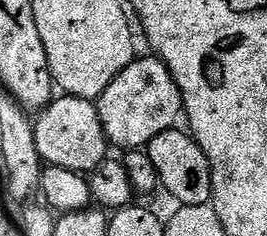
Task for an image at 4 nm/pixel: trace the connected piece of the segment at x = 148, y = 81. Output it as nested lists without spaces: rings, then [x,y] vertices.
[[[146,54],[142,60],[141,57],[134,58],[95,103],[105,137],[114,149],[120,150],[144,149],[156,136],[174,127],[183,116],[179,86],[175,86],[171,70],[167,70],[165,63],[152,54]]]

